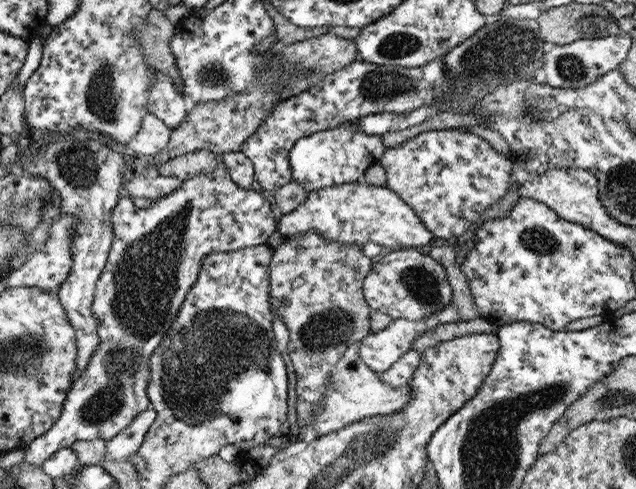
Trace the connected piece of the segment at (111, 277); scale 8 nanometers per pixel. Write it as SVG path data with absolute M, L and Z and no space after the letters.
M217 155L217 159L218 164L216 164L214 171L183 181L182 186L180 186L178 190L166 195L166 197L155 200L148 209L137 209L134 207L133 200L130 197L119 198L118 206L110 215L110 225L112 225L112 231L114 231L114 238L112 238L112 247L109 251L108 263L104 266L104 270L102 270L96 282L96 293L94 301L92 302L92 313L99 321L97 334L100 338L100 345L98 345L96 351L94 351L94 355L90 357L90 363L88 363L86 371L79 374L79 377L70 385L66 399L64 399L61 416L55 421L54 426L46 434L32 441L32 443L28 445L28 448L24 449L24 463L32 464L40 468L42 463L44 463L50 455L53 455L60 449L71 448L72 443L76 441L93 441L94 439L100 439L103 442L108 442L120 431L123 431L132 422L134 416L139 415L142 411L151 407L147 393L148 382L150 382L150 356L152 356L152 352L156 350L162 338L166 336L166 331L168 331L170 325L174 323L174 319L176 319L176 315L178 315L178 311L180 311L180 307L186 295L188 295L188 291L190 291L192 285L196 283L203 259L207 255L210 255L210 253L216 251L236 251L238 249L244 249L244 247L266 244L272 232L277 230L276 215L274 211L272 211L272 206L274 206L272 200L269 199L263 191L259 192L253 188L244 189L238 186L230 177L226 164L222 162L222 157Z

